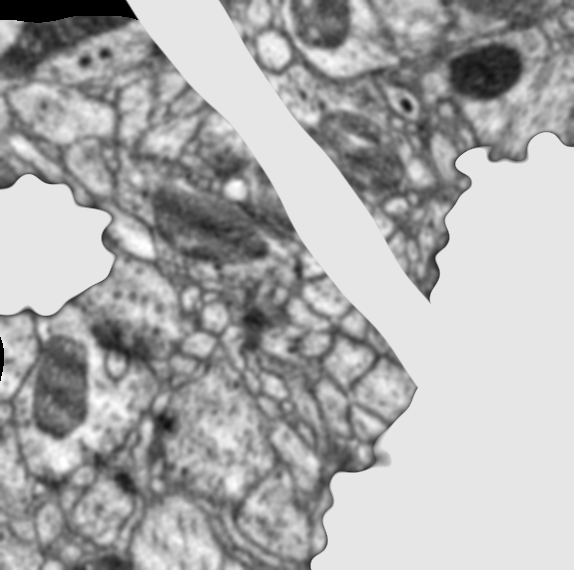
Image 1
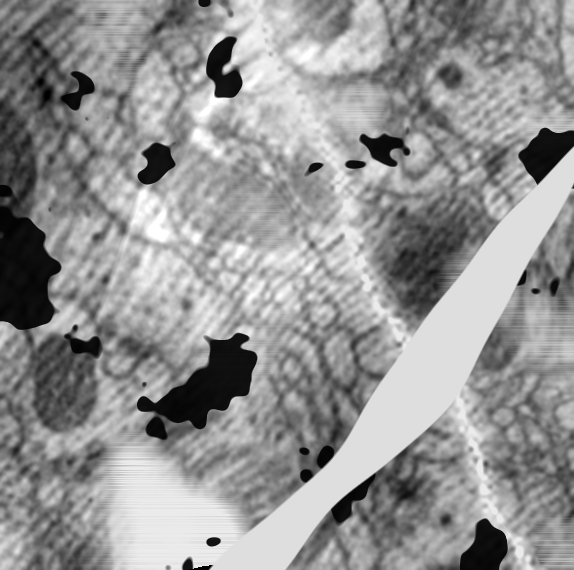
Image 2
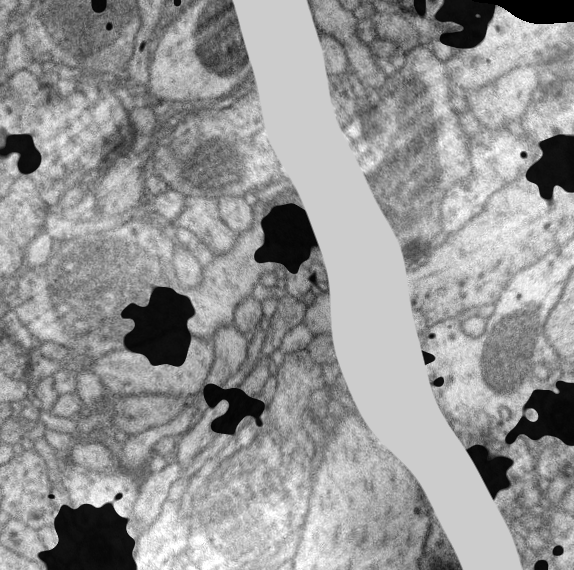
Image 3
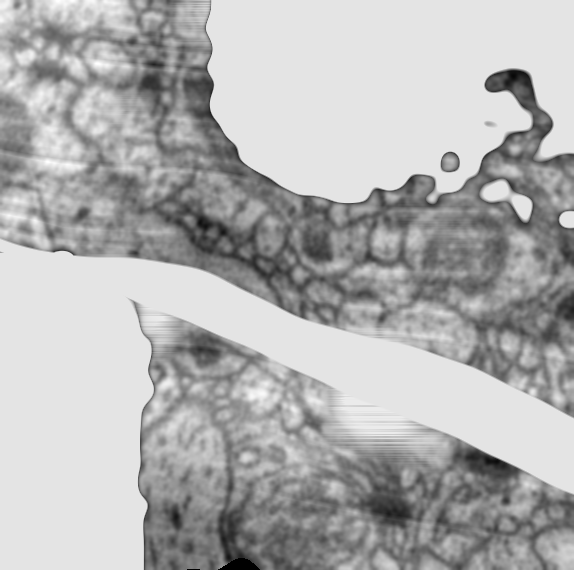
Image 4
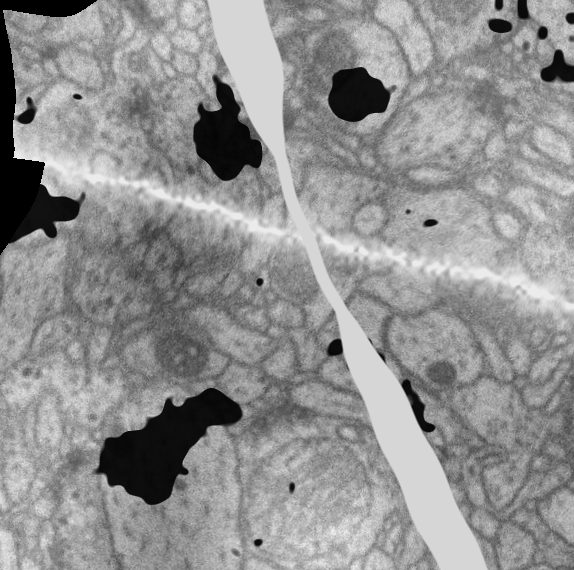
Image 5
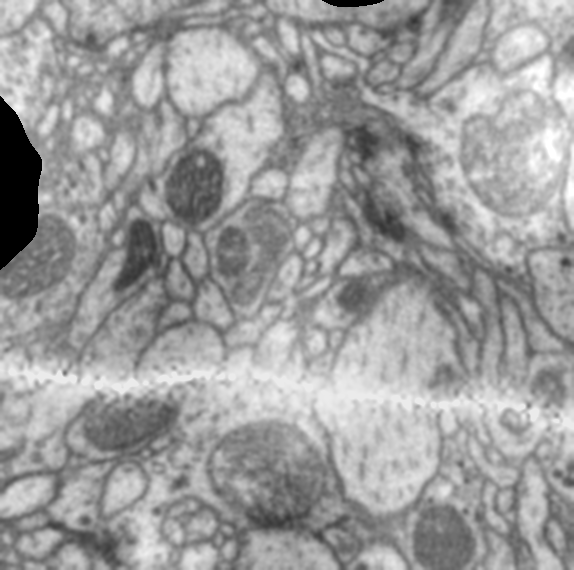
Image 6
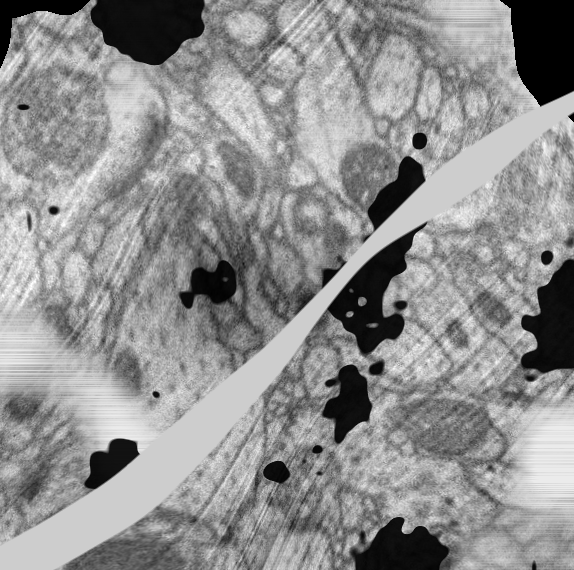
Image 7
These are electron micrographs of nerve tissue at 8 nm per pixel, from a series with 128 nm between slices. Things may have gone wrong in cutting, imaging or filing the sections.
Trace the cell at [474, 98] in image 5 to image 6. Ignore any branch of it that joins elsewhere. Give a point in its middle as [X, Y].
[156, 137]

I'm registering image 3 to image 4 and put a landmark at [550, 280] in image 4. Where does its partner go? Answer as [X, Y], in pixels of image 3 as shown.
[22, 323]

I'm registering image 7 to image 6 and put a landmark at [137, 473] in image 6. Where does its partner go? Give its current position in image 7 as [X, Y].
[410, 470]

